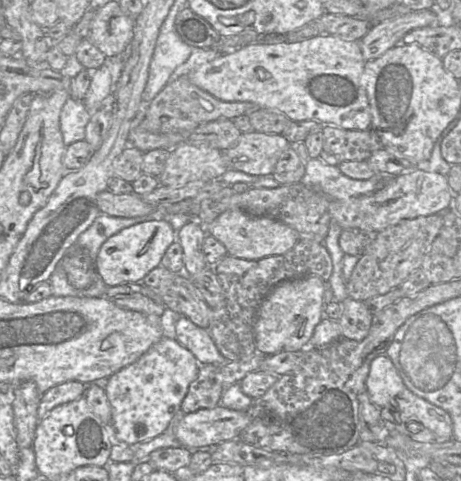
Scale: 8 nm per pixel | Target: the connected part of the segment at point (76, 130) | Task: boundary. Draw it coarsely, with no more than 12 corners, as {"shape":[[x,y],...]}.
{"shape":[[70,96],[62,107],[65,146],[85,139],[92,112]]}

